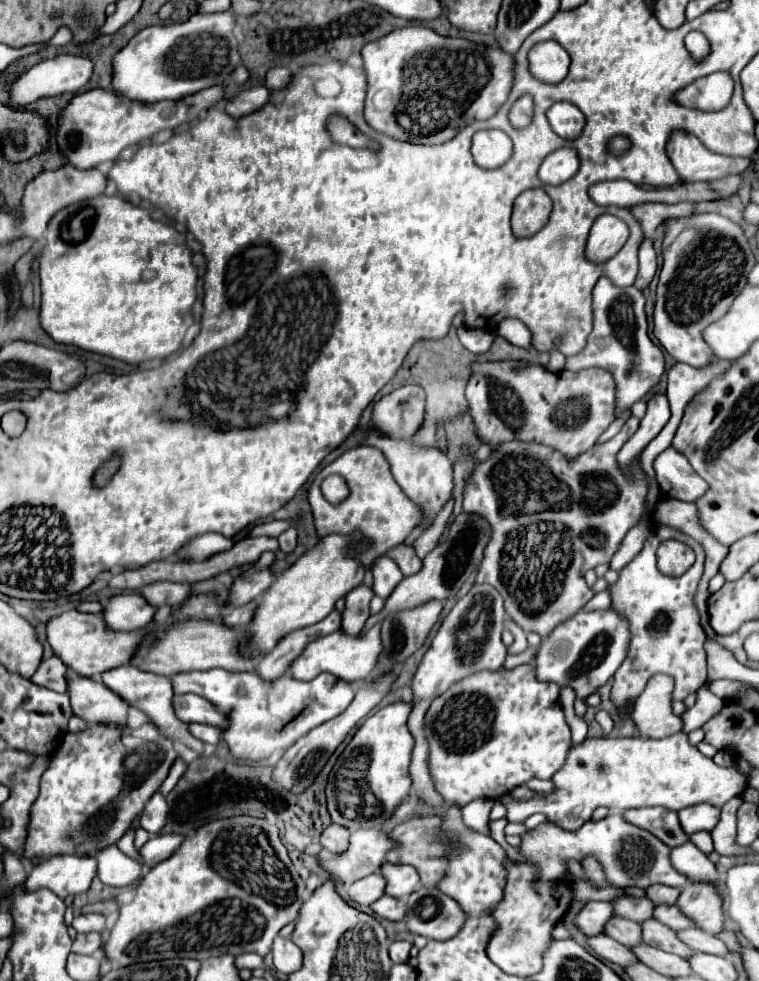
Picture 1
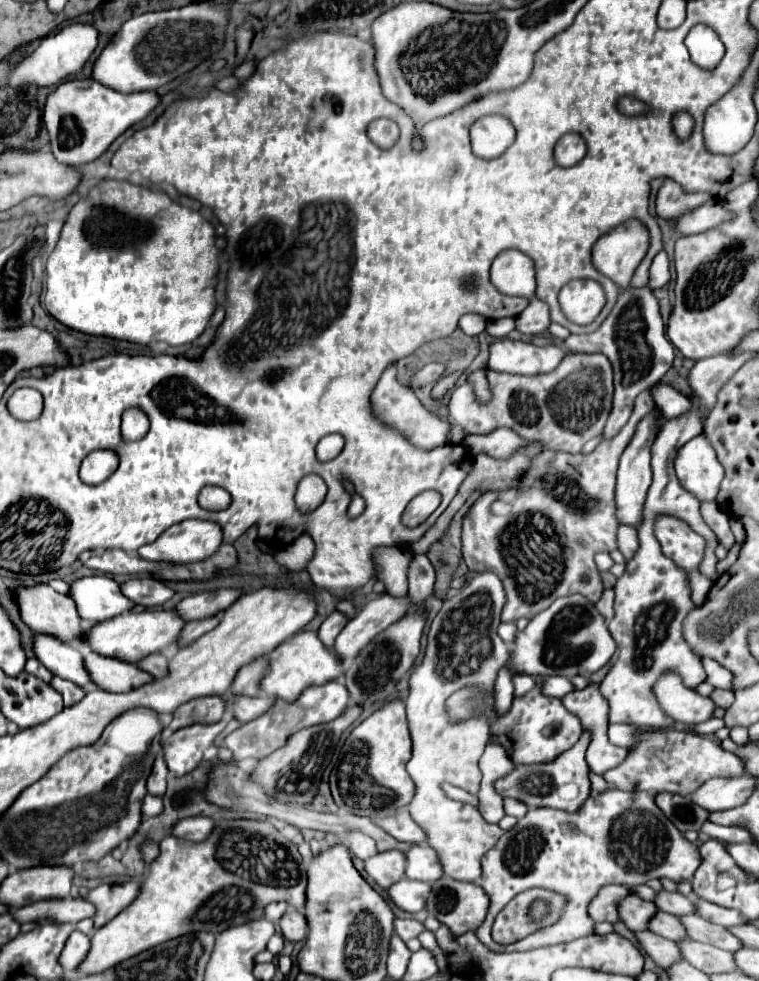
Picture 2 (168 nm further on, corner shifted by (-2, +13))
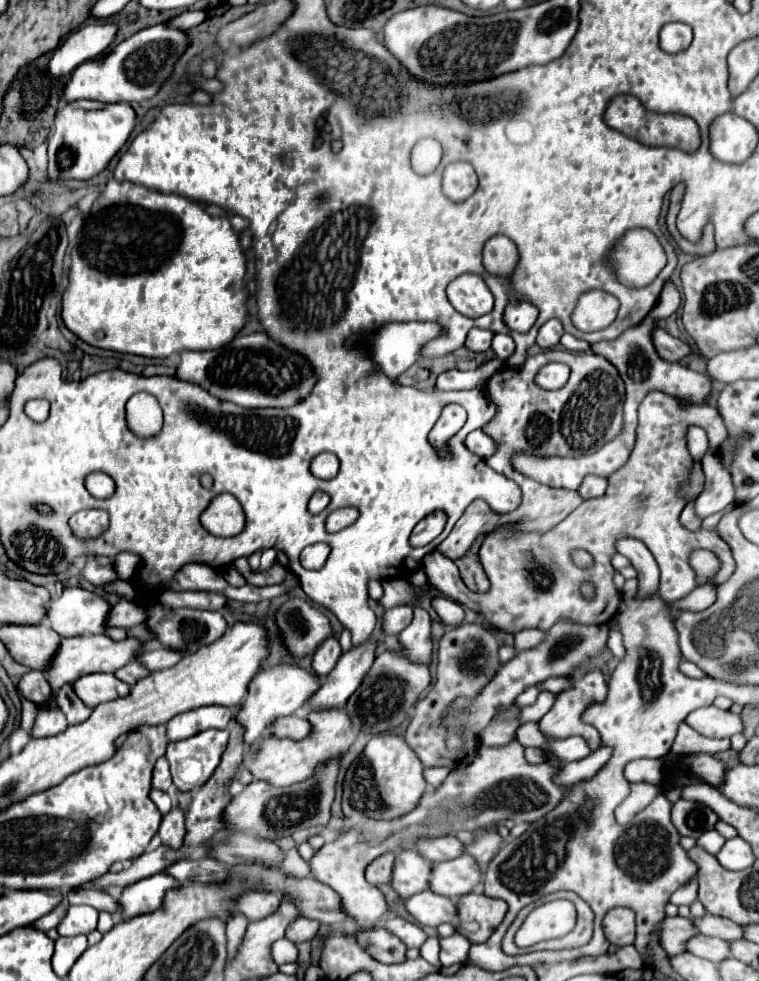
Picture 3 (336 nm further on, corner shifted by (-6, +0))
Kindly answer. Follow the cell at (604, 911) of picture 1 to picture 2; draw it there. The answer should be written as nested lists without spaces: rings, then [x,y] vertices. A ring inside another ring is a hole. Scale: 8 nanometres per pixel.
[[[628,894],[626,898],[622,898],[618,904],[616,904],[616,910],[618,910],[618,916],[620,916],[620,922],[626,924],[626,928],[630,928],[632,932],[638,932],[638,930],[646,930],[646,922],[654,916],[656,908],[652,902],[646,902],[646,900],[640,900],[638,896],[634,894]]]

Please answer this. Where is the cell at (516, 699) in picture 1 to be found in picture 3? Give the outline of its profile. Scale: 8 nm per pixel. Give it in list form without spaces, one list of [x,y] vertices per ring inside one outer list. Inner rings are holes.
[[[568,737],[568,739],[548,739],[550,751],[564,759],[564,761],[578,761],[590,755],[590,747],[582,737]]]

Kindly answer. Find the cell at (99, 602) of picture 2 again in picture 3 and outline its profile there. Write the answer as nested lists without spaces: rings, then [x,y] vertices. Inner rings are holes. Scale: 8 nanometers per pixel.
[[[64,587],[60,597],[54,597],[46,607],[50,627],[62,637],[104,633],[104,617],[108,603],[82,587]]]

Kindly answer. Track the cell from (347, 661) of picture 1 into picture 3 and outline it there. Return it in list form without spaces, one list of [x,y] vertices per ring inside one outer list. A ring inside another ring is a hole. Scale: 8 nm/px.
[[[276,665],[276,667],[262,669],[250,681],[248,697],[234,715],[234,721],[244,729],[244,735],[242,735],[244,747],[250,747],[258,737],[262,737],[276,719],[292,715],[294,711],[298,711],[316,689],[318,689],[318,685],[316,685],[314,673],[304,671],[298,665]]]

